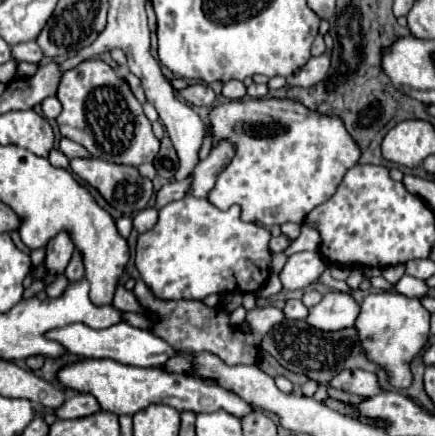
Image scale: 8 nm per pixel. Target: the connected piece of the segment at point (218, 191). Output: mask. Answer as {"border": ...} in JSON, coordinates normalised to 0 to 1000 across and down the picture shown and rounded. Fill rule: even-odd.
{"border":[[[568,220],[568,225],[554,225],[554,229],[526,229],[526,234],[517,234],[517,239],[503,239],[503,243],[490,243],[490,248],[485,248],[485,257],[480,257],[480,280],[485,280],[480,307],[490,312],[490,330],[503,330],[508,321],[522,321],[522,326],[540,339],[536,367],[531,367],[526,381],[503,399],[494,427],[490,427],[485,440],[480,440],[480,463],[485,463],[490,472],[499,472],[503,482],[522,482],[522,477],[531,477],[536,468],[554,472],[554,495],[559,495],[559,505],[568,505],[568,509],[600,509],[600,514],[609,514],[609,518],[651,514],[651,509],[687,509],[687,514],[692,514],[724,472],[752,463],[752,459],[770,445],[770,436],[775,436],[775,427],[784,422],[793,394],[807,390],[811,381],[821,381],[821,376],[825,376],[825,362],[830,362],[825,335],[816,330],[816,321],[807,321],[807,307],[798,303],[789,275],[779,275],[779,266],[743,266],[738,257],[715,257],[710,248],[697,248],[697,239],[687,239],[683,229],[664,229],[664,225],[595,225],[595,229],[582,229],[582,225]]]}

